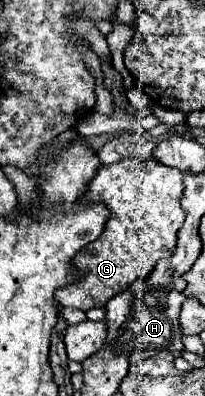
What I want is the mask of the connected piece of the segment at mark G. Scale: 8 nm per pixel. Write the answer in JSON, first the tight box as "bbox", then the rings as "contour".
{"bbox":[55,157,185,311],"contour":[[[133,157],[113,165],[101,165],[87,193],[77,203],[103,203],[109,209],[109,219],[97,241],[85,245],[73,259],[73,269],[79,279],[55,291],[59,305],[81,311],[103,307],[111,297],[127,289],[127,285],[147,277],[159,259],[171,257],[177,231],[185,221],[185,211],[179,205],[181,193],[183,173],[161,165],[153,157],[147,161]]]}

